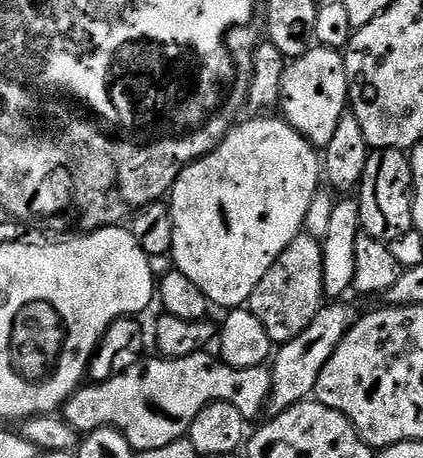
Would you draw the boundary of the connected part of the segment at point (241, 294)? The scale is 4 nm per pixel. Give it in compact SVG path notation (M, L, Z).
M251 116L247 118L248 122L240 121L211 154L205 155L199 161L195 161L193 165L183 169L169 195L169 205L173 216L173 244L170 257L173 259L174 269L189 276L189 280L193 280L193 284L197 284L197 288L201 288L208 303L215 305L216 302L217 305L223 306L222 308L239 308L250 303L253 288L257 288L257 284L261 284L261 276L265 276L265 272L269 272L269 268L273 268L277 256L281 256L281 252L285 252L285 248L289 248L289 244L293 244L296 236L304 233L303 225L305 216L309 213L309 204L313 204L313 196L321 188L320 151L312 146L309 140L305 140L305 136L297 133L282 117L271 117L275 116Z

